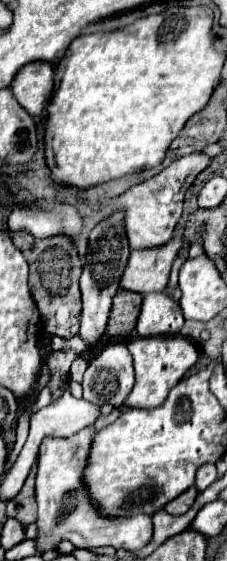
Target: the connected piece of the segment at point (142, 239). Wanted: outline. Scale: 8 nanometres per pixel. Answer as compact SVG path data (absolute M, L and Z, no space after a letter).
M189 154L175 162L171 162L165 170L161 170L157 176L131 186L121 196L113 198L109 204L119 208L125 214L125 232L131 248L153 248L159 244L165 244L171 236L175 226L179 224L179 218L183 214L183 196L187 188L193 184L195 176L209 164L209 156L205 154Z

